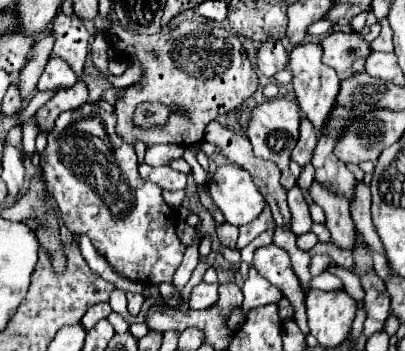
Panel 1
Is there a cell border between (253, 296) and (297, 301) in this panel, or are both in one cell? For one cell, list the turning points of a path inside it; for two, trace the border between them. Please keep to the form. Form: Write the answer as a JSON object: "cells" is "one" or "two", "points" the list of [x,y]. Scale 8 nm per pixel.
{"cells":"two","points":[[256,269],[256,271],[258,271],[258,273],[260,273],[262,277],[265,277],[272,285],[275,285],[284,294],[284,298]]}

